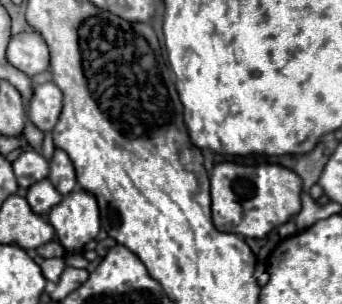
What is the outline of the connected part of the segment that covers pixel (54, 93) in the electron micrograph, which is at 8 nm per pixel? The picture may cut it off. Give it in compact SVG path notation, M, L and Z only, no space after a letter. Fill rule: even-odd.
M53 81L35 87L31 107L29 107L29 119L41 131L51 131L55 127L61 109L63 109L63 93Z

